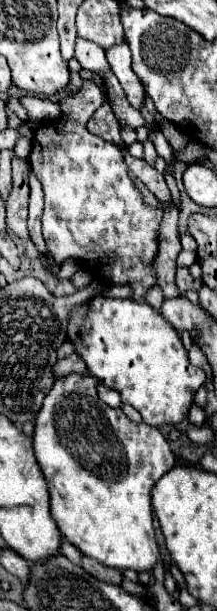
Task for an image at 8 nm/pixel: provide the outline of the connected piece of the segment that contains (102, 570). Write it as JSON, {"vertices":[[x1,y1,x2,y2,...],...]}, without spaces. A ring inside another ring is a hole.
{"vertices":[[86,555,82,557,84,561,84,569,90,573,90,575,94,575,96,579,100,579,100,581,106,581,106,583,116,583,116,585,120,585,120,581,122,581,122,573,118,571,118,569,110,569,110,567,104,567,102,563,96,563,94,559,88,559]]}

